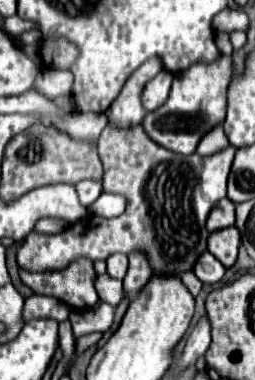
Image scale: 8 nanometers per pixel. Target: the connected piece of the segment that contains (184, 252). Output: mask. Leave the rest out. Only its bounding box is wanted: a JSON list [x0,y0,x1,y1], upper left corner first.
[18,124,234,276]

